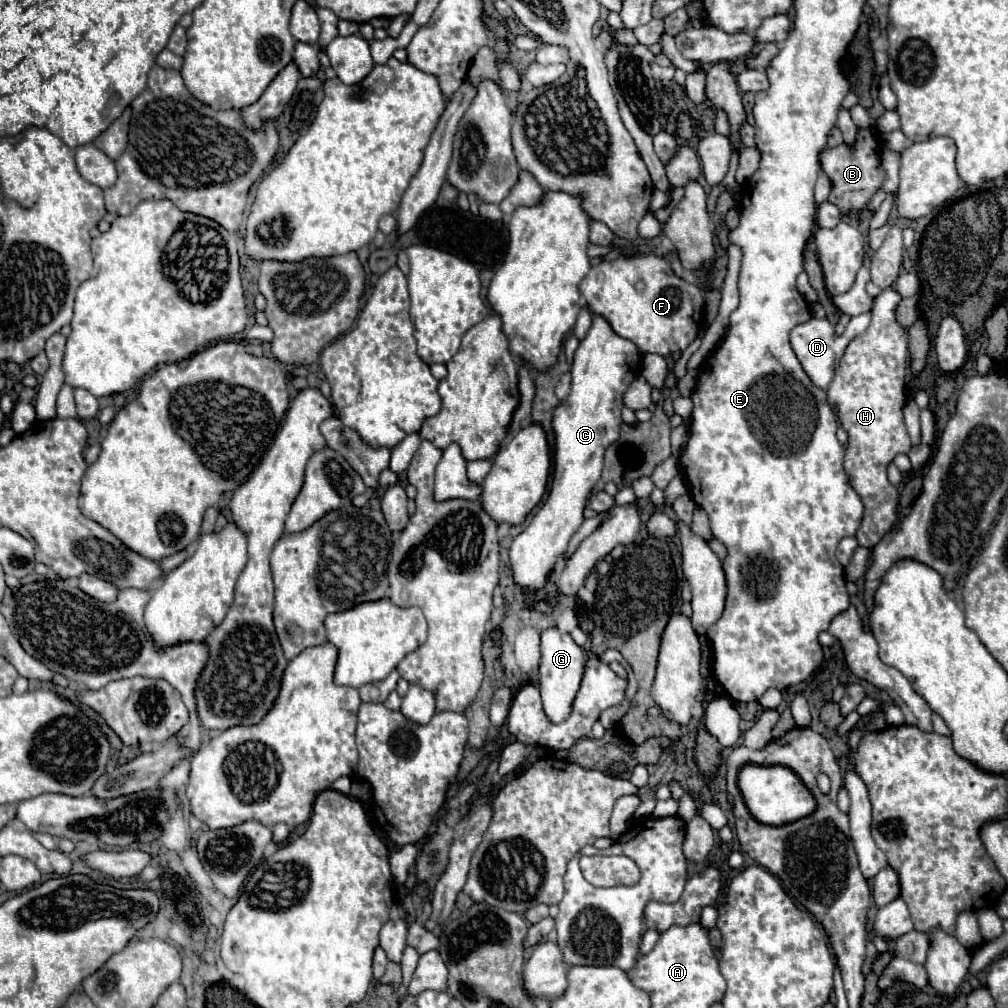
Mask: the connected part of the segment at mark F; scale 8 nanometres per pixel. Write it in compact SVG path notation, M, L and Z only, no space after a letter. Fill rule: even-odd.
M655 253L617 257L591 267L579 285L579 293L587 301L589 311L605 317L619 337L633 341L641 353L657 353L663 357L685 351L697 337L705 305L703 291L679 279L671 263Z

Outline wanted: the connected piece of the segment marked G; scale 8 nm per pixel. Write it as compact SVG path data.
M549 627L541 633L541 663L539 663L539 689L543 709L553 723L561 723L569 717L573 699L579 691L579 683L585 669L585 653L571 639L569 633L561 633L557 627Z

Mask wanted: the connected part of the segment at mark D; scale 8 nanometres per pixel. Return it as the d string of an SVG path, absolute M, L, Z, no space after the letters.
M863 313L863 315L857 315L849 321L849 325L845 327L843 335L835 335L835 327L827 321L827 319L815 319L811 317L811 321L807 323L801 323L797 325L793 331L791 331L791 347L799 359L799 363L803 365L803 371L809 375L809 379L823 391L827 391L831 379L833 379L833 373L849 345L849 341L857 335L861 335L867 327L869 327L869 321L871 321L871 315L869 313Z

